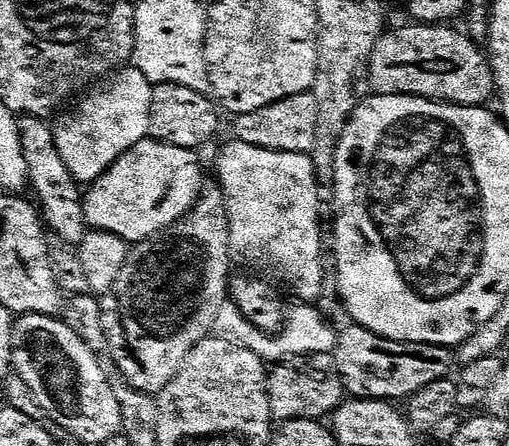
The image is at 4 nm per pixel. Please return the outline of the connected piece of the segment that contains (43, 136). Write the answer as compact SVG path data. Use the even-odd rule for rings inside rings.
M25 115L21 116L17 122L18 132L21 134L27 178L30 187L33 187L38 197L37 204L40 206L43 224L48 226L51 234L59 233L68 244L74 245L74 247L81 246L88 232L85 204L82 202L82 193L78 183L56 150L51 126L41 118Z

